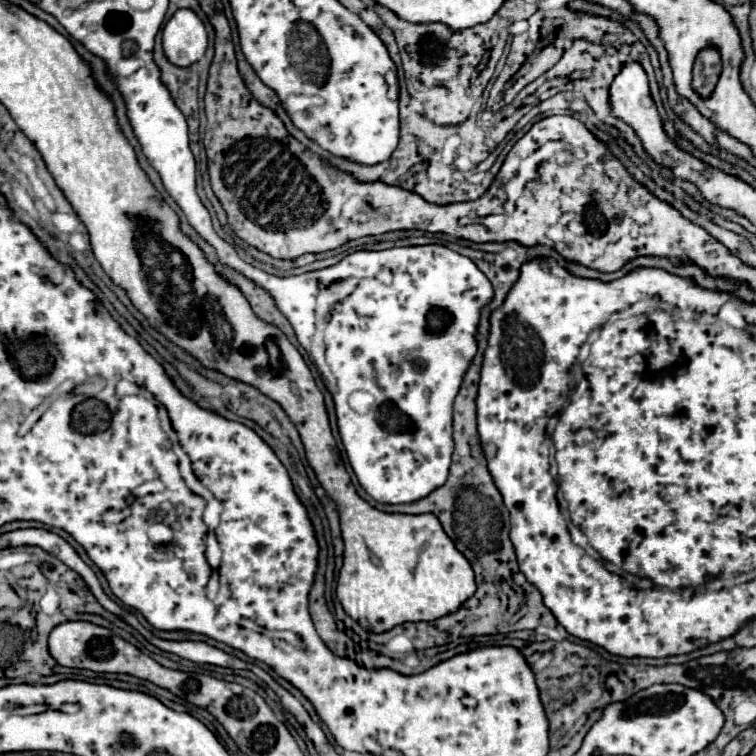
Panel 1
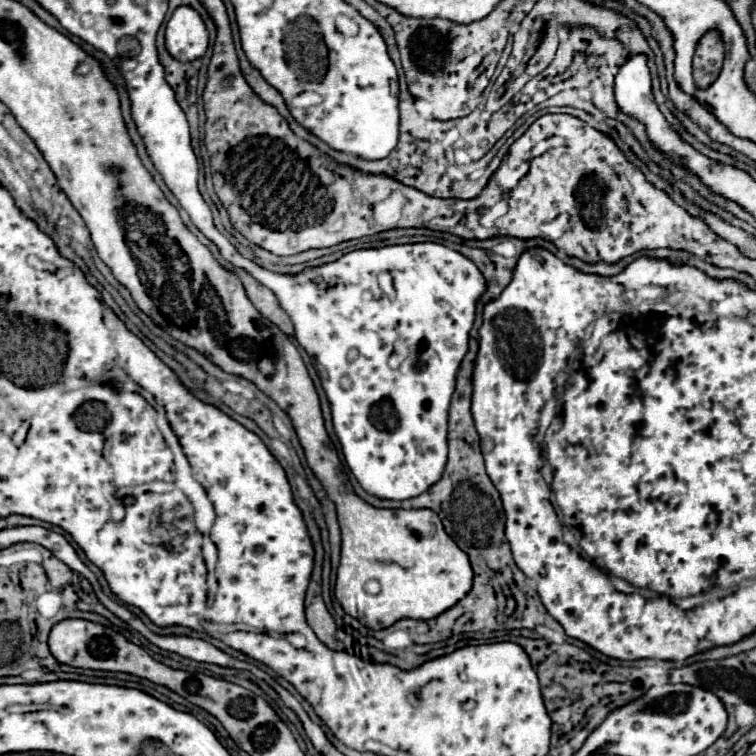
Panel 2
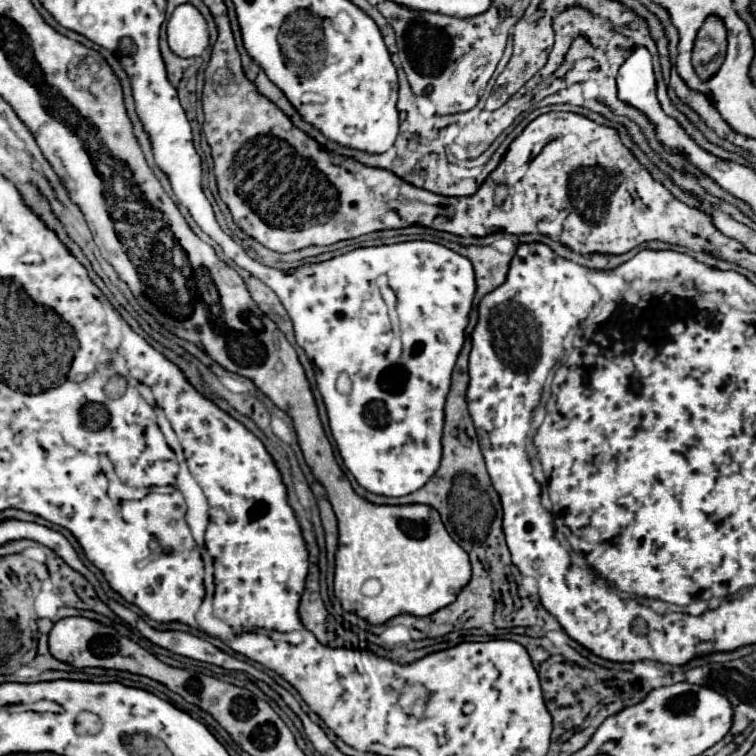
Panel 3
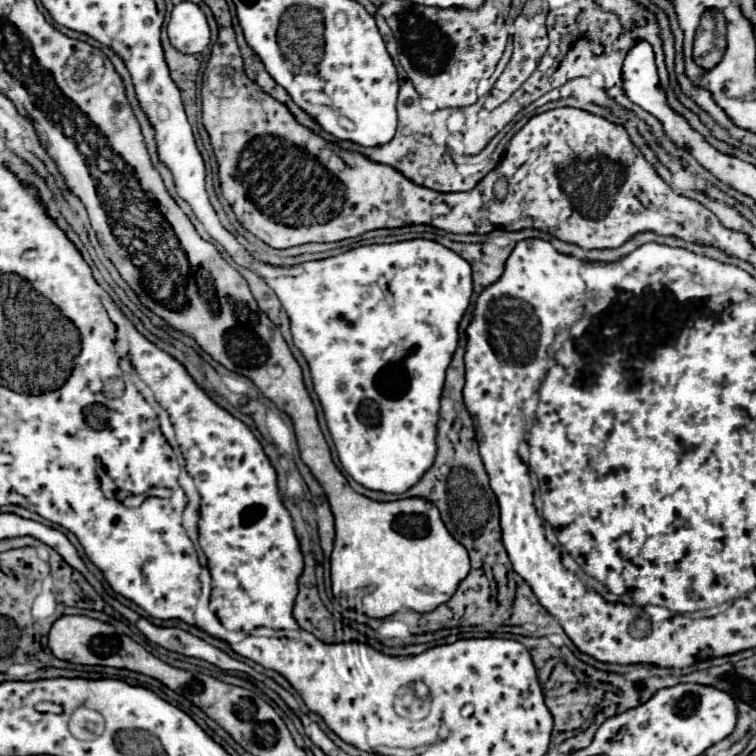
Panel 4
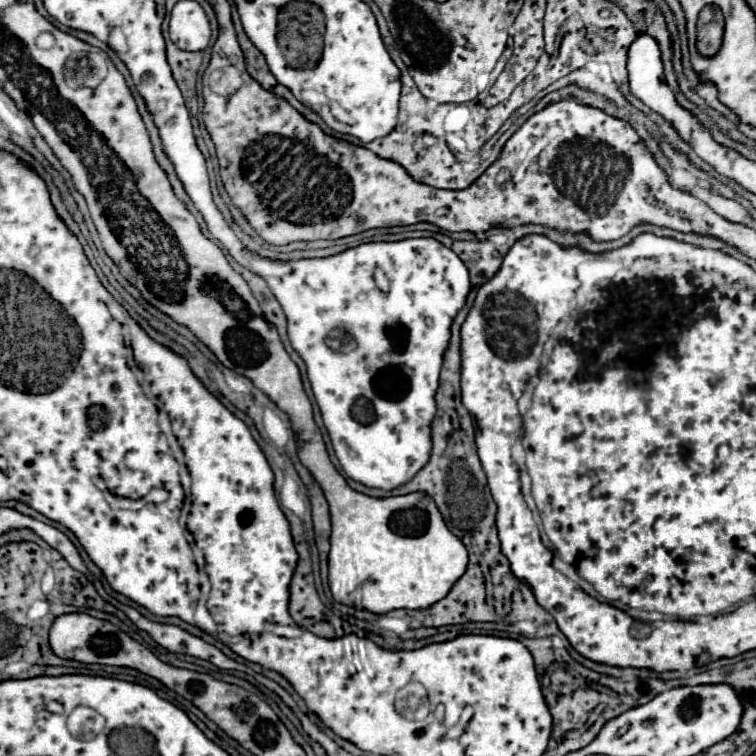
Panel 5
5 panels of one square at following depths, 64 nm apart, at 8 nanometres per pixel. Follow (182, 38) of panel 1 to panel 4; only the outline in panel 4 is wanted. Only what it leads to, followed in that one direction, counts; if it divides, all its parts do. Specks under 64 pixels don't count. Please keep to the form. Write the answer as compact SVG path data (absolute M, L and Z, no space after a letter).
M192 2L174 6L168 22L170 44L182 54L200 54L210 42L210 28L202 10Z

